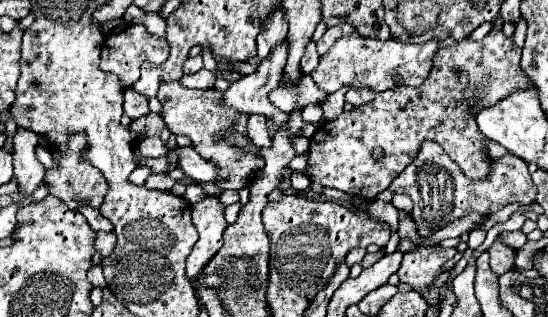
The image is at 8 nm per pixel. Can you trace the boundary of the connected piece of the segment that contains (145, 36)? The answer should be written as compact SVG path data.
M129 26L119 34L109 34L101 50L101 70L119 78L123 88L131 88L139 80L143 62L163 64L169 48L163 38L151 36L145 26Z

